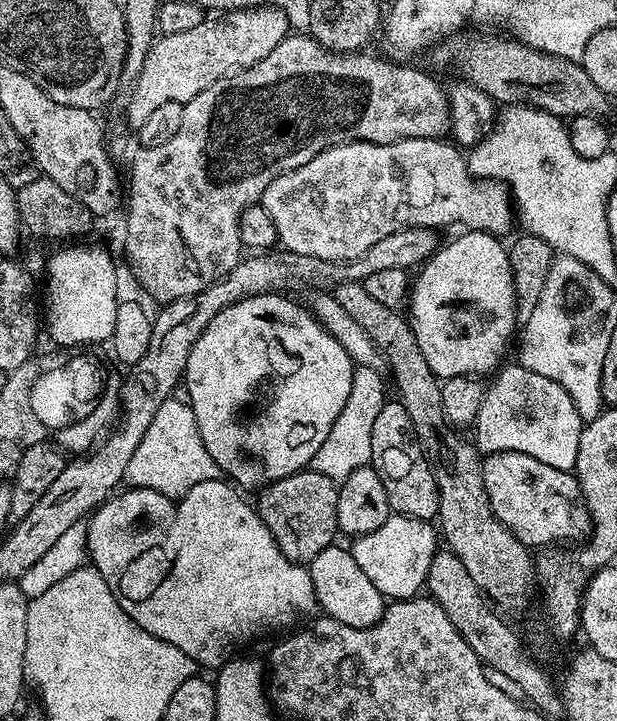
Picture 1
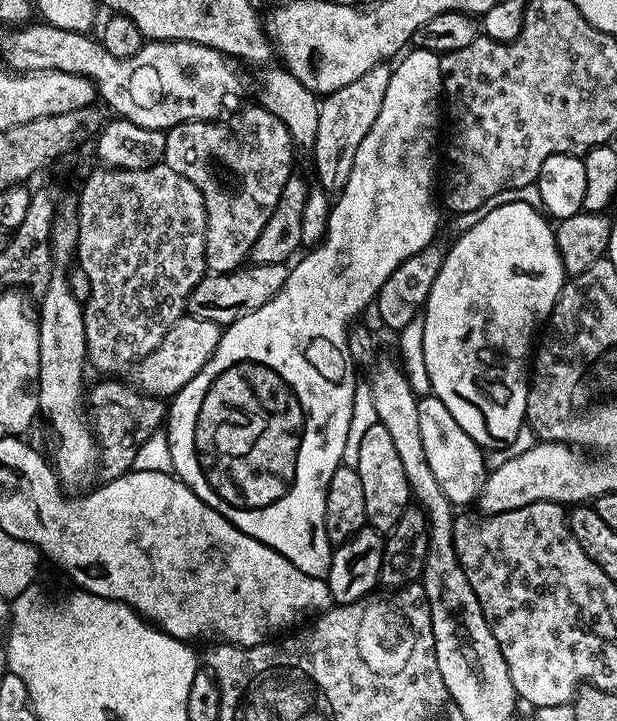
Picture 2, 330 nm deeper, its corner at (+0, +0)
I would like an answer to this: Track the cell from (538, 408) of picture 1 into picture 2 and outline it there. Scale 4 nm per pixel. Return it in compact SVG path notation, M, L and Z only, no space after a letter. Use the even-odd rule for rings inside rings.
M426 394L419 399L418 426L421 430L422 446L425 447L426 462L433 471L442 492L454 506L475 503L484 488L488 473L485 451L469 437L462 426L451 417L450 412L438 397Z

